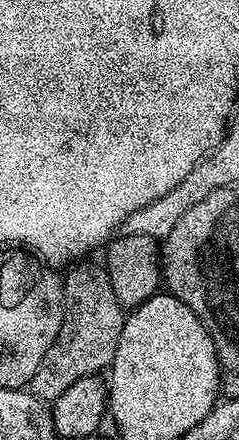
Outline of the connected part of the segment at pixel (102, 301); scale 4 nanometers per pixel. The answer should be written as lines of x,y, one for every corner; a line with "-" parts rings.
90,262
75,263
69,269
71,272
65,273
60,334
56,334
56,342
52,342
48,354
44,354
44,362
36,366
36,374
28,385
32,395
47,402
60,398
60,394
64,394
68,386
80,382
80,378
97,376
109,369
126,321
124,309
113,294
105,267
101,263
86,263

